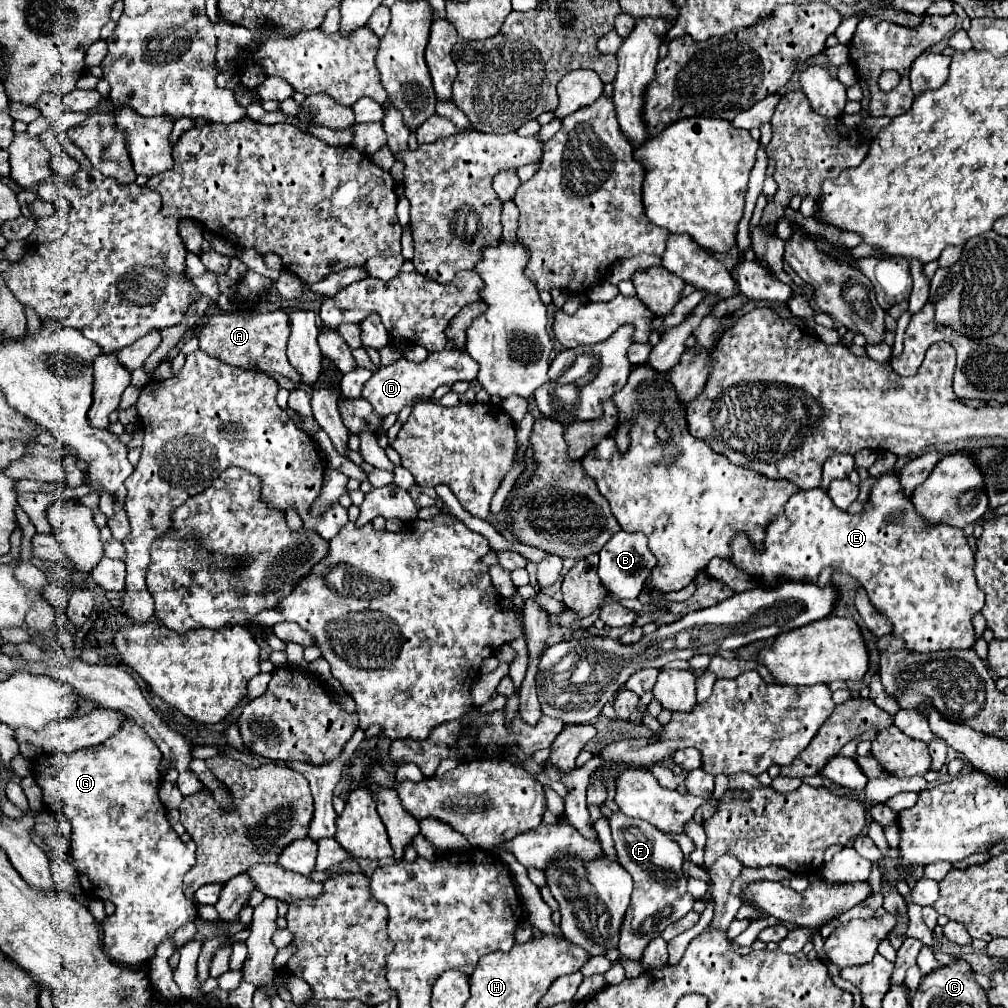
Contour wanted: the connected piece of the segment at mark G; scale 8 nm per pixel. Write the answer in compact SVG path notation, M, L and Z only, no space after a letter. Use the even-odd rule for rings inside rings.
M127 719L123 723L123 727L113 737L109 737L105 743L101 743L97 747L87 747L87 749L81 749L81 751L69 753L69 755L39 755L33 761L33 777L35 777L37 785L43 789L43 803L45 805L59 803L61 805L61 813L65 813L69 817L71 825L73 825L71 857L73 857L75 869L79 873L79 881L81 881L83 891L89 897L109 899L117 907L111 917L105 917L101 921L101 929L103 929L103 949L105 949L105 953L109 955L111 961L115 961L117 965L123 965L123 967L139 967L139 965L147 963L149 957L153 957L153 949L157 949L157 945L165 937L173 937L175 931L181 925L185 925L187 921L193 921L197 917L197 905L195 905L195 901L191 901L191 899L187 899L183 895L183 875L195 865L195 845L193 843L183 843L181 837L173 831L171 823L167 821L167 809L165 809L165 805L159 799L159 787L161 787L161 781L163 781L161 761L163 761L163 755L157 749L157 745L153 745L153 741L149 739L149 735L135 721L131 721L131 719Z

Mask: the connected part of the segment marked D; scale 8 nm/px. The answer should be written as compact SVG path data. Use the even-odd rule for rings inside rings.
M437 351L429 353L425 361L413 363L401 357L391 365L381 365L377 373L363 385L365 399L373 405L373 411L379 417L387 417L389 413L399 413L405 405L413 405L419 397L421 401L429 401L433 391L441 385L453 385L457 381L473 381L477 377L479 365L465 351Z

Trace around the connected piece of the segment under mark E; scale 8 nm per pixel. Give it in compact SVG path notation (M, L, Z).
M895 471L881 475L873 483L865 509L855 515L837 509L833 501L829 501L829 495L821 489L799 489L787 501L785 513L775 517L765 527L763 549L757 549L743 533L733 537L731 563L743 573L755 577L763 587L775 587L785 581L815 583L825 567L845 571L867 589L875 609L879 609L893 623L893 635L903 639L907 649L915 653L971 649L977 643L971 619L981 611L985 595L975 583L975 557L963 535L963 529L953 529L949 525L925 529L925 521L915 513L913 503L903 497Z

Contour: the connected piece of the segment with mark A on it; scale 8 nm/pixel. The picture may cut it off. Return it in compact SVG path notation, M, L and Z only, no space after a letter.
M233 311L233 313L217 313L211 315L209 321L199 329L199 349L205 351L211 357L217 357L219 361L227 361L227 365L249 369L249 371L273 371L279 373L287 379L291 379L295 385L301 383L301 375L289 365L285 357L285 345L289 339L289 317L285 311L267 311L267 313L257 313L257 311Z

